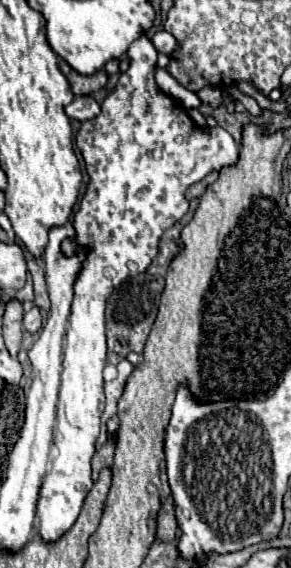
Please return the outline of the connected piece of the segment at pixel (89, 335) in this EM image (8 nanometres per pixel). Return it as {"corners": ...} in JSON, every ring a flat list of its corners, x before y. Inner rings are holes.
{"corners":[[142,35,132,47,128,49,130,67,124,71,114,87,114,91,104,99,102,113,96,119,84,121,78,135,76,145,84,157,86,173,90,177,86,185,86,193,80,201,80,209,76,211,72,225,76,235,62,243,64,255,74,255,80,249,86,251,84,263,78,271,74,281,74,299,72,311,68,317,68,331,66,331,66,349,62,361,62,383,58,395,58,415,56,427,62,435,58,445,58,457,54,459,50,471,44,477,44,485,40,489,38,499,38,523,36,529,44,541,56,541,64,535,76,521,84,497,92,489,90,477,90,459,94,455,94,443,100,431,100,415,104,411,104,379,102,371,106,365,106,303,116,285,122,285,128,277,144,273,154,257,158,255,158,243,162,233,172,227,178,219,182,219,188,211,188,203,184,199,186,189,192,183,204,179,210,171,222,169,226,165,234,165,238,159,238,145,234,139,222,129,212,127,206,135,188,115,188,111,176,101,174,97,160,91,156,85,156,59,158,51]]}

